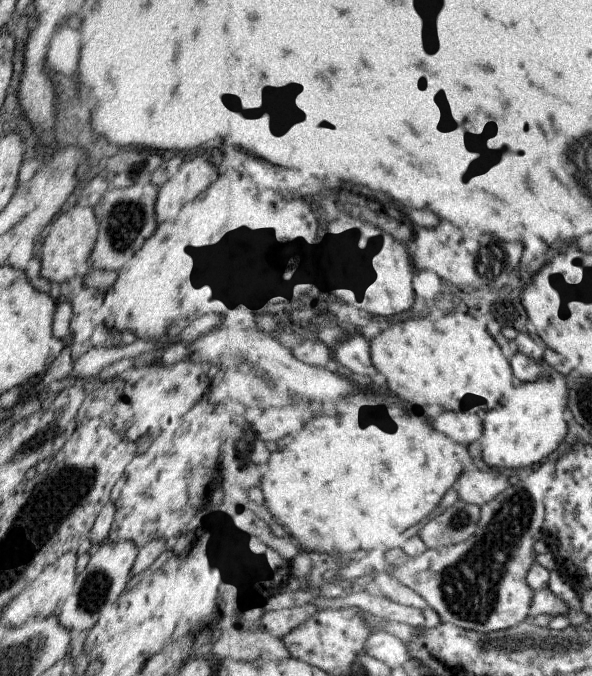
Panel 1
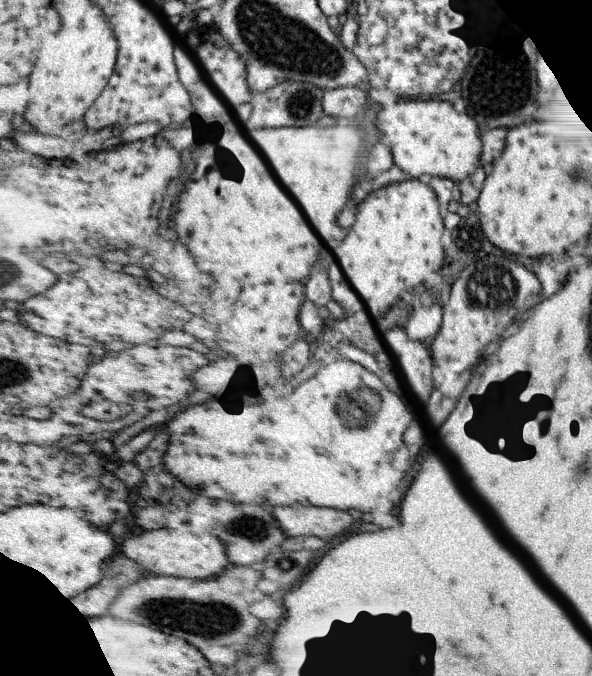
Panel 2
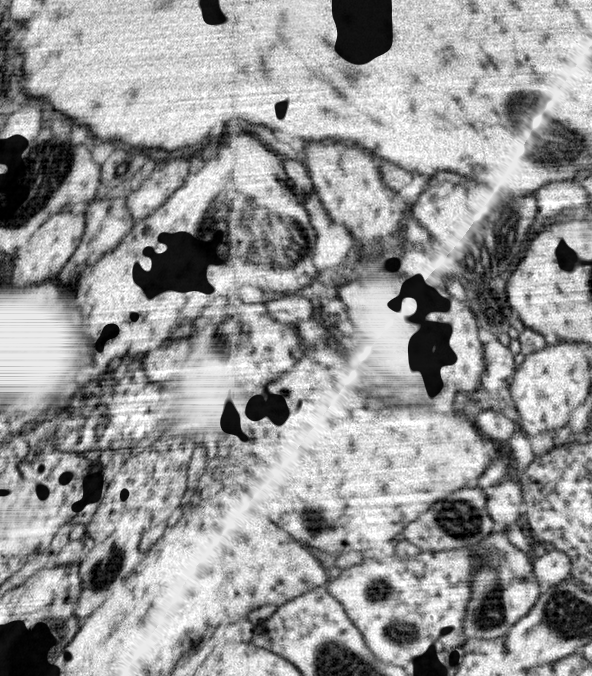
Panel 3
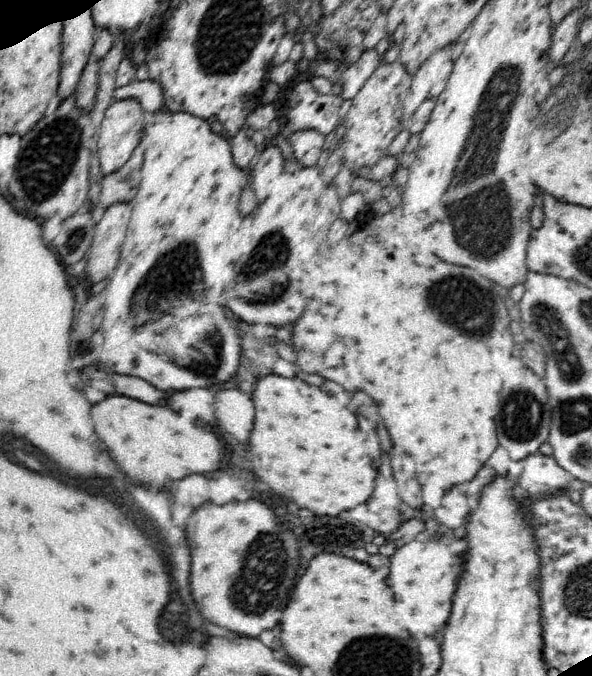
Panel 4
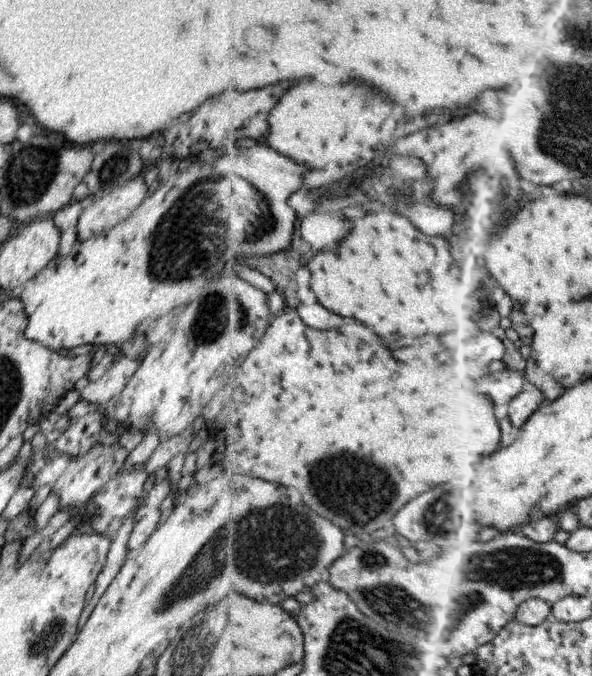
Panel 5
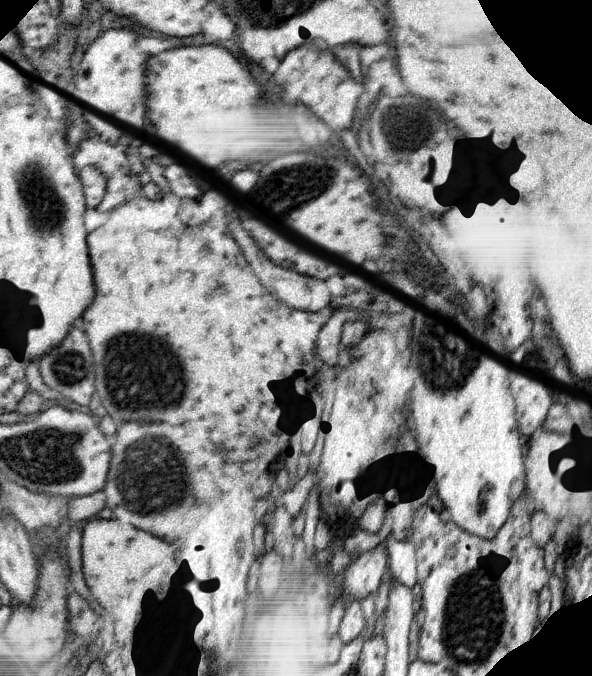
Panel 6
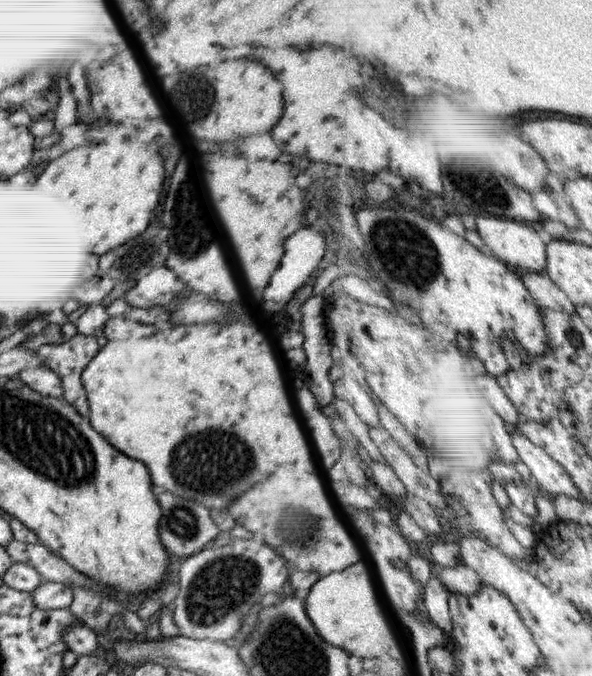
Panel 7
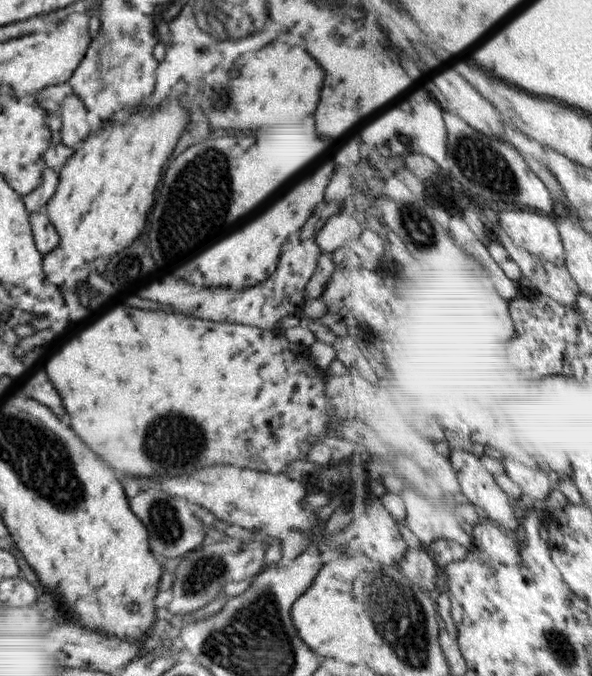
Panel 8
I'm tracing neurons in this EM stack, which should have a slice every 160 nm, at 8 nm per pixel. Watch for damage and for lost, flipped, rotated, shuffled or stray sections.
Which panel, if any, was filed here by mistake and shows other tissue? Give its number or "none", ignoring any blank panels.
none

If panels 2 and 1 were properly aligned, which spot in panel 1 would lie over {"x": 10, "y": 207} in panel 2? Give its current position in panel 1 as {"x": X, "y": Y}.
{"x": 148, "y": 624}

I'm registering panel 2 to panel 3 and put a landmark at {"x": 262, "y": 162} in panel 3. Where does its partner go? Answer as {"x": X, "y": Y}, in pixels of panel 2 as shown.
{"x": 393, "y": 479}

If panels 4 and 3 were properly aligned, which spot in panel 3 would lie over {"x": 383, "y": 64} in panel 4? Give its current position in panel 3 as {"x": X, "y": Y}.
{"x": 85, "y": 522}

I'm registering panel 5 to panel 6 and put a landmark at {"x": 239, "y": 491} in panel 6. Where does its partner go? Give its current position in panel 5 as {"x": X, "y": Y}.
{"x": 224, "y": 487}

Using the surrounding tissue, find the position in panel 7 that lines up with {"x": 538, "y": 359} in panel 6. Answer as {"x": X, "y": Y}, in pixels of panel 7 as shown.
{"x": 464, "y": 168}

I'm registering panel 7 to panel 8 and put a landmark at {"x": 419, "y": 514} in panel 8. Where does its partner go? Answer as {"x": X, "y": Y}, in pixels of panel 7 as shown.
{"x": 405, "y": 528}

